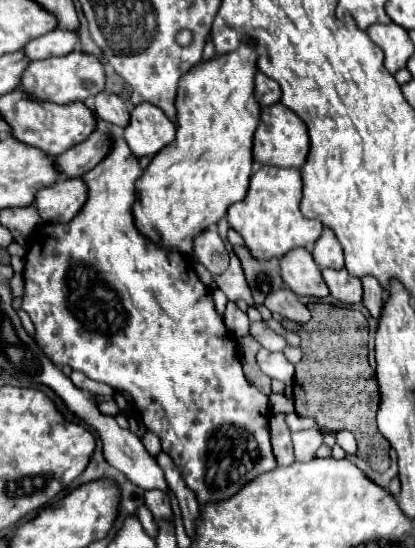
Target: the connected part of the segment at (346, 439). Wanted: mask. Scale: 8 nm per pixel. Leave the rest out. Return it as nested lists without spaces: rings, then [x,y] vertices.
[[[343,430],[336,433],[337,444],[344,449],[347,456],[356,454],[357,442],[353,433]]]

